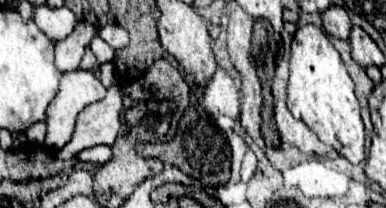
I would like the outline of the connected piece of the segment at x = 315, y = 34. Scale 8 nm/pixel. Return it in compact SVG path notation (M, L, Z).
M304 25L292 39L288 81L288 109L318 135L320 141L334 147L350 163L360 163L364 155L364 123L354 95L354 83L346 65L326 33L316 25Z

